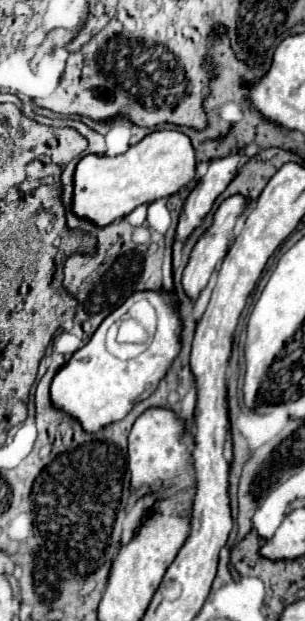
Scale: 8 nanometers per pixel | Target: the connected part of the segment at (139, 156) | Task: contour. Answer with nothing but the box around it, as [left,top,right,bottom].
[73,131,197,227]

